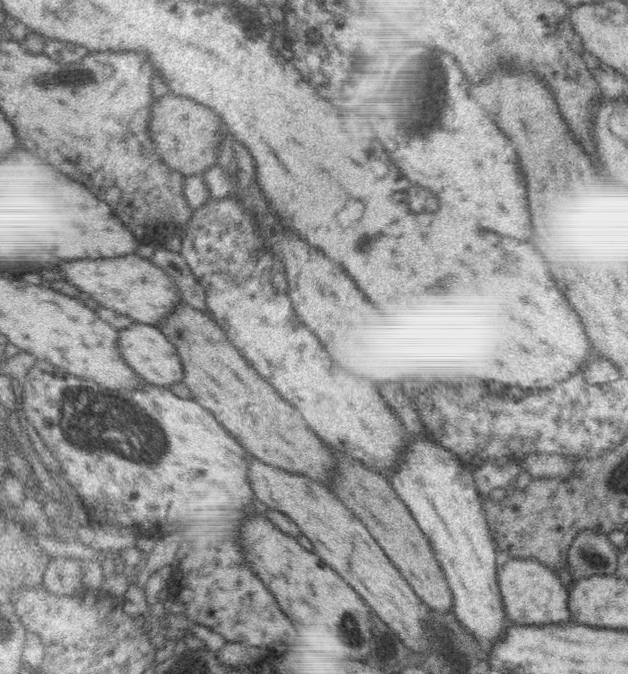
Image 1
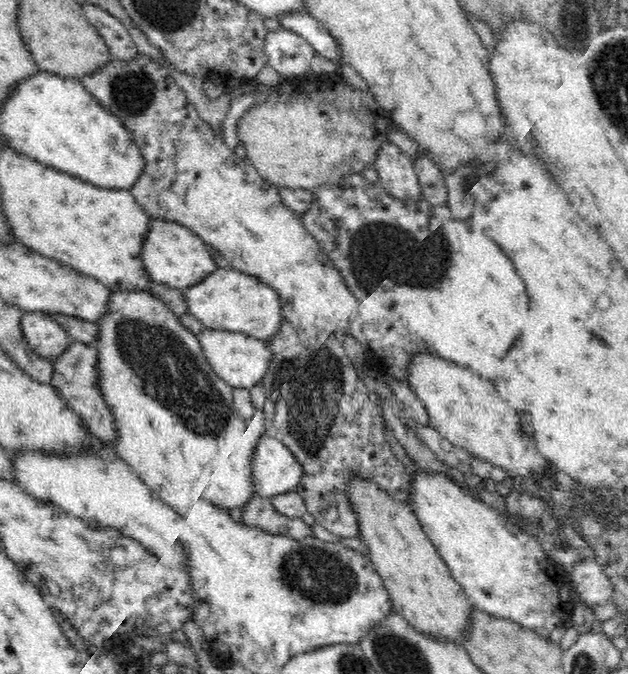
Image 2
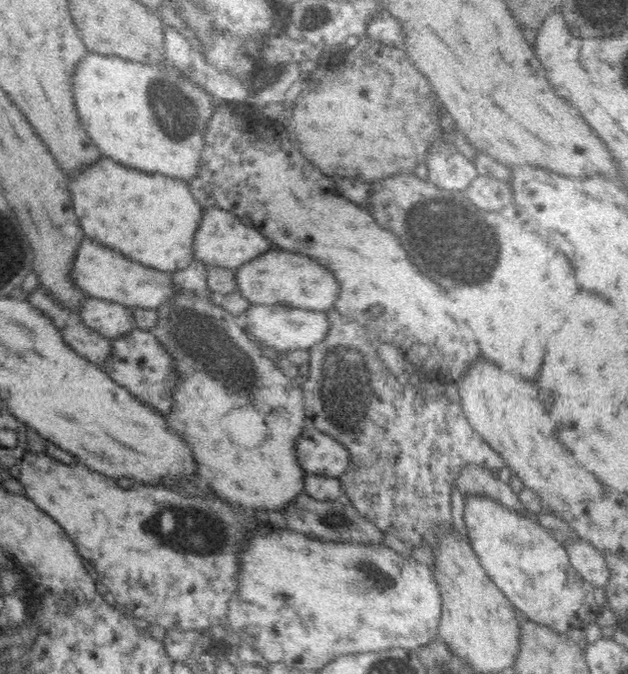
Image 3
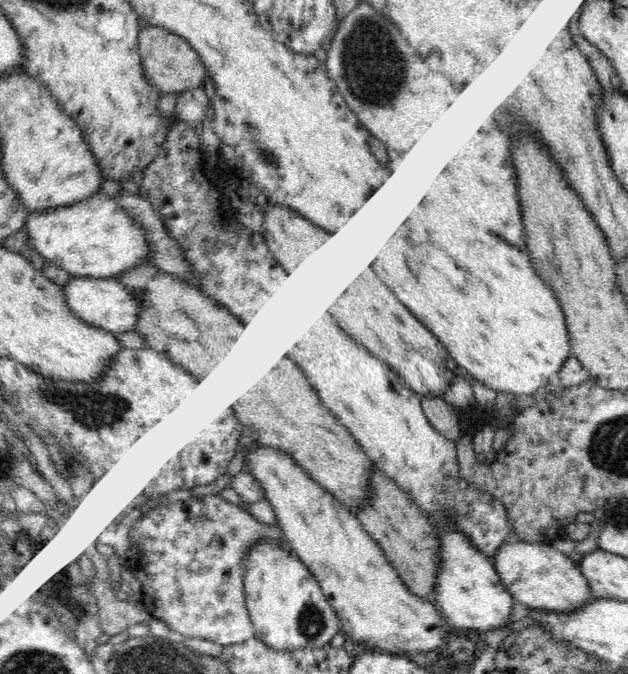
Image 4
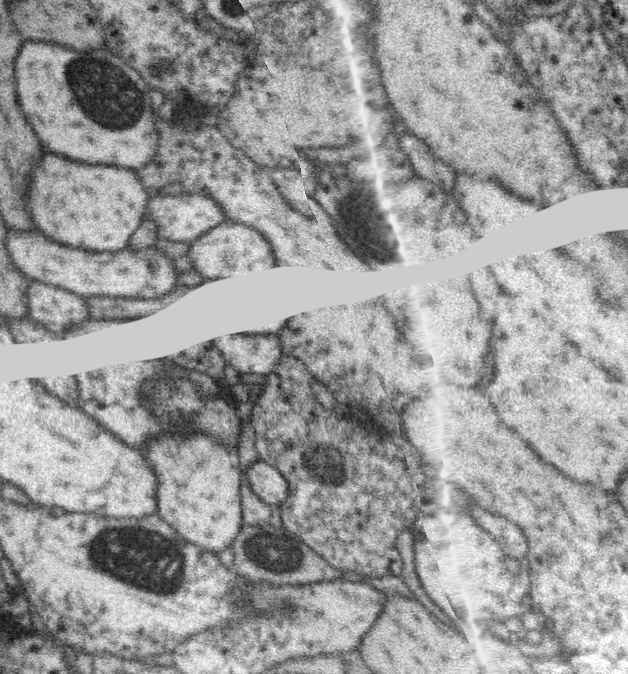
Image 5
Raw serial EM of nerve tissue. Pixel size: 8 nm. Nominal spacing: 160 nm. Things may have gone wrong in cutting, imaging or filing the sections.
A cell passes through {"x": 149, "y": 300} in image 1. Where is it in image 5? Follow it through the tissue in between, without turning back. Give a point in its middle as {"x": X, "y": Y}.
{"x": 231, "y": 251}

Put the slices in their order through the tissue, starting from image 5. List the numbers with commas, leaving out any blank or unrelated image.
5, 3, 2, 4, 1

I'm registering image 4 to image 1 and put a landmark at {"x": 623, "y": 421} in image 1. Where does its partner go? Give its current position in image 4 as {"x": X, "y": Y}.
{"x": 587, "y": 407}

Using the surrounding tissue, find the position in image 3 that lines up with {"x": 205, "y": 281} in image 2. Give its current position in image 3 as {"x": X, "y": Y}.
{"x": 233, "y": 260}

